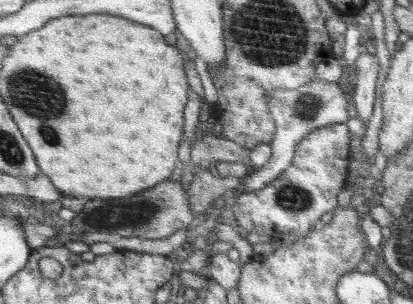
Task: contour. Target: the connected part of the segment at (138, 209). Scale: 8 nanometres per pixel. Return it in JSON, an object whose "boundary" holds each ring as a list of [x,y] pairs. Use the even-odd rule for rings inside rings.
{"boundary":[[[167,179],[167,183],[159,183],[159,187],[151,187],[151,191],[143,191],[143,195],[131,195],[129,198],[100,198],[87,201],[87,210],[77,212],[71,221],[72,230],[105,231],[118,233],[121,237],[140,237],[142,239],[165,239],[175,231],[187,229],[196,216],[191,212],[187,189],[180,187],[179,181]]]}

